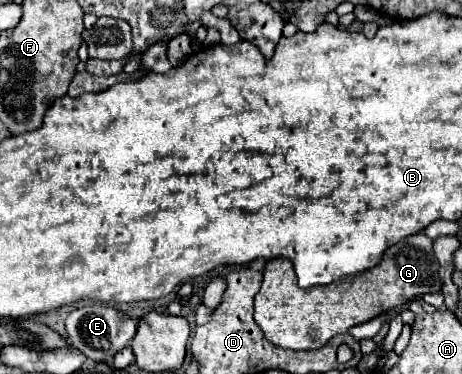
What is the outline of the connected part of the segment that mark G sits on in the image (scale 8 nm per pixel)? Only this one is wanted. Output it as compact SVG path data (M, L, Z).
M422 232L412 234L404 240L400 240L398 244L390 246L384 252L382 260L372 270L364 270L362 274L356 274L356 276L344 276L332 284L312 286L306 290L298 288L296 274L292 270L292 262L286 258L274 258L274 260L266 262L266 266L264 266L264 280L254 298L254 320L260 326L260 330L264 332L266 340L272 342L274 346L292 348L292 350L316 350L316 348L324 346L332 336L346 334L348 328L362 324L380 312L398 308L398 306L410 302L412 298L420 298L426 292L438 292L440 286L442 286L442 282L438 278L438 260L432 256L432 240Z

